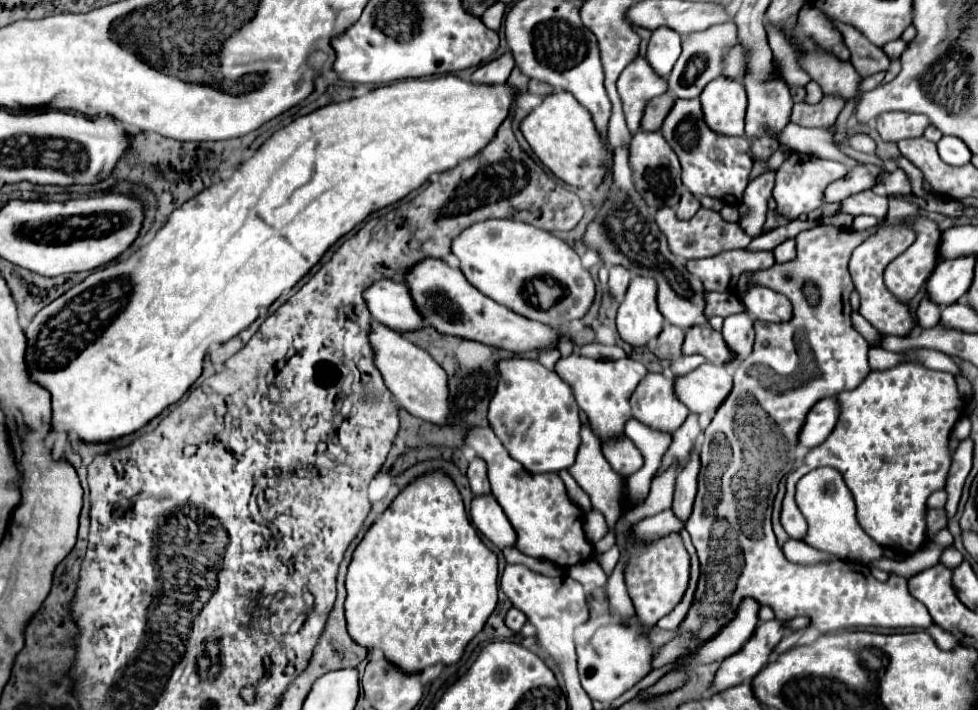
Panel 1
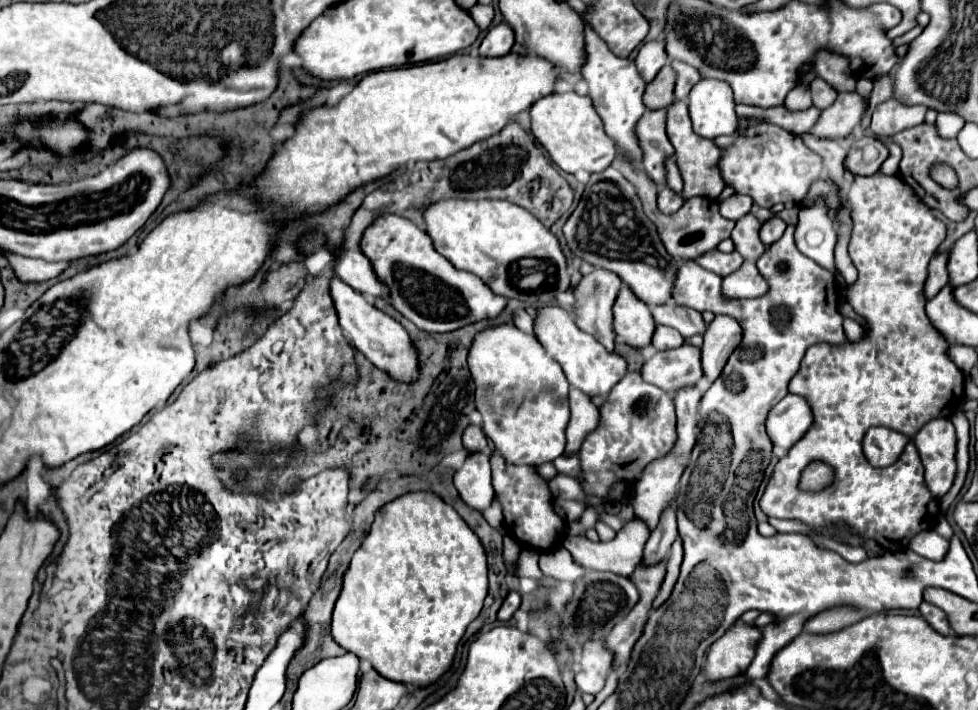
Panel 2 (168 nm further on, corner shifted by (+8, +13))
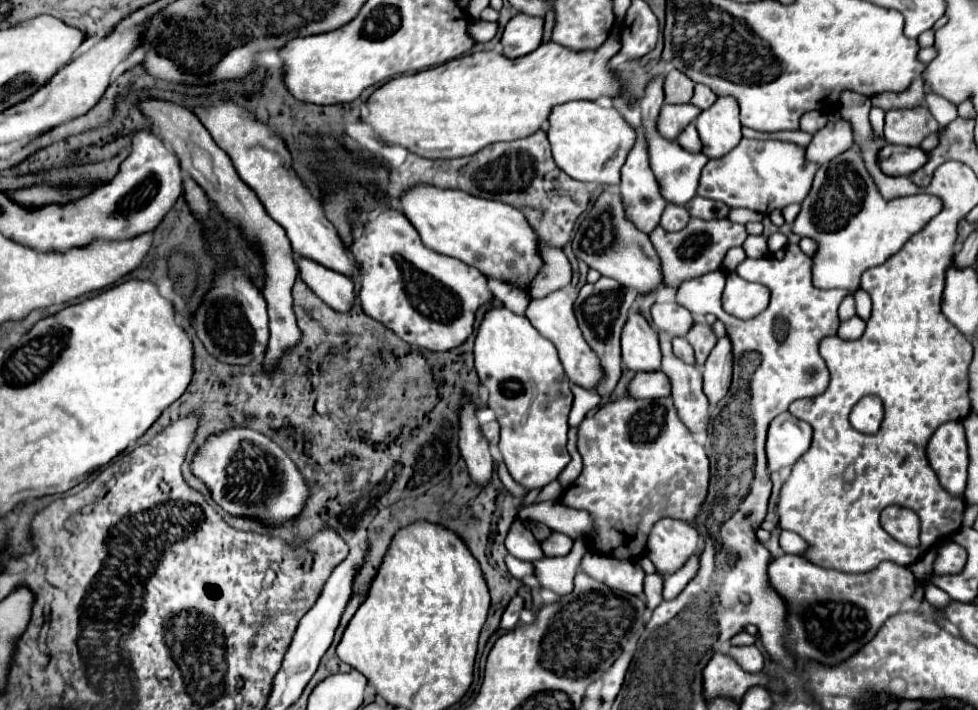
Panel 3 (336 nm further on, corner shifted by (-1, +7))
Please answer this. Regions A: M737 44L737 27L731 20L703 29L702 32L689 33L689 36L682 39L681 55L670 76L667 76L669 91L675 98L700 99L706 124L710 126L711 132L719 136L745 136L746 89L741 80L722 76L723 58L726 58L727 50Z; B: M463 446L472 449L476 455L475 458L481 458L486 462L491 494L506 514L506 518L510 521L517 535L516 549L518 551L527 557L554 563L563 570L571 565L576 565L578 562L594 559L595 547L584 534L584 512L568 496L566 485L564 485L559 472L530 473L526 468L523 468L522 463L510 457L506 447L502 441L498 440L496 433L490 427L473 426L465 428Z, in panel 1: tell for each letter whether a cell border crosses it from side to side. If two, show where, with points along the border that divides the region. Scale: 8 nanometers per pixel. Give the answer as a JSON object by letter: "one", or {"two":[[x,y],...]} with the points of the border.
{"A":{"two":[[721,76],[713,78],[701,90],[698,95],[699,97]]},"B":"one"}

